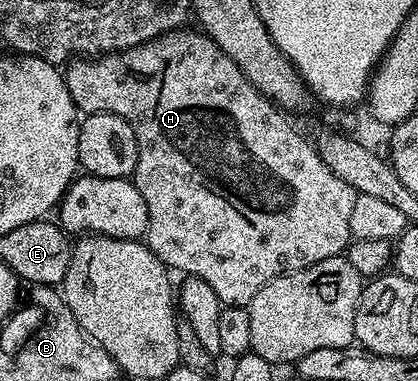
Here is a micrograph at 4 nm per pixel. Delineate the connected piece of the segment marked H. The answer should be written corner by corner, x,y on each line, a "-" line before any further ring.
179,27
171,32
163,33
153,41
144,41
134,49
125,49
119,53
108,53
97,59
74,59
65,66
64,76
66,86
72,95
72,103
78,108
79,114
111,113
120,115
132,127
138,144
138,162
132,174
134,186
144,199
144,207
148,211
144,243
161,259
167,270
179,269
179,274
188,277
199,277
216,291
223,306
249,306
250,300
272,279
282,277
286,273
295,273
304,267
312,267
329,257
337,257
349,246
352,238
350,224
352,223
352,207
356,207
358,194
340,175
336,175
320,159
317,148
310,145
294,130
287,114
275,105
268,97
263,97
258,88
253,85
224,55
224,51
215,41
201,31
189,33
186,27

